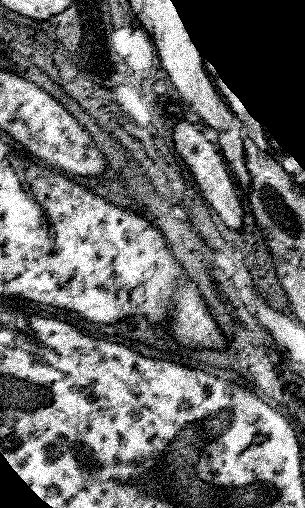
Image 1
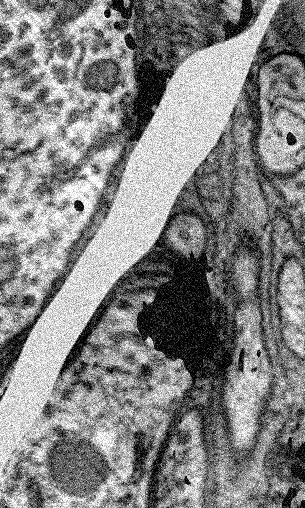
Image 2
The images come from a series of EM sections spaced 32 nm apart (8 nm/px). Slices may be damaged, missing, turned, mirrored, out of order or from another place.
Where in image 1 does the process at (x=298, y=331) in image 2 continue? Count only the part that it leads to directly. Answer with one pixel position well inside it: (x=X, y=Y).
(x=217, y=188)

